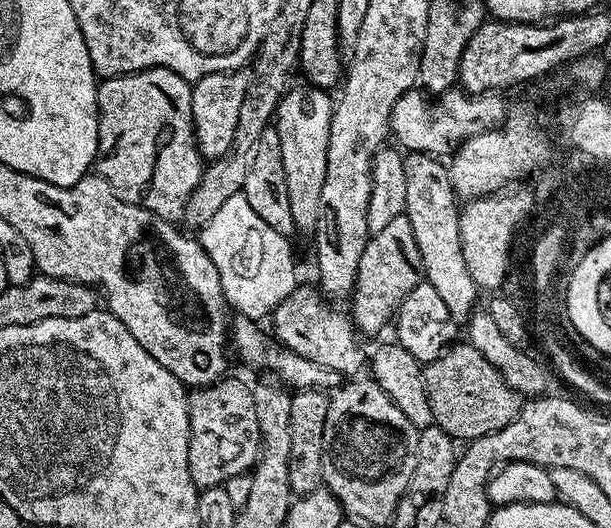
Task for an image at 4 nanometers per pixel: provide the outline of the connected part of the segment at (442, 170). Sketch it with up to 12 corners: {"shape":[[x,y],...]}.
{"shape":[[407,153],[404,213],[452,320],[479,305],[447,163]]}

